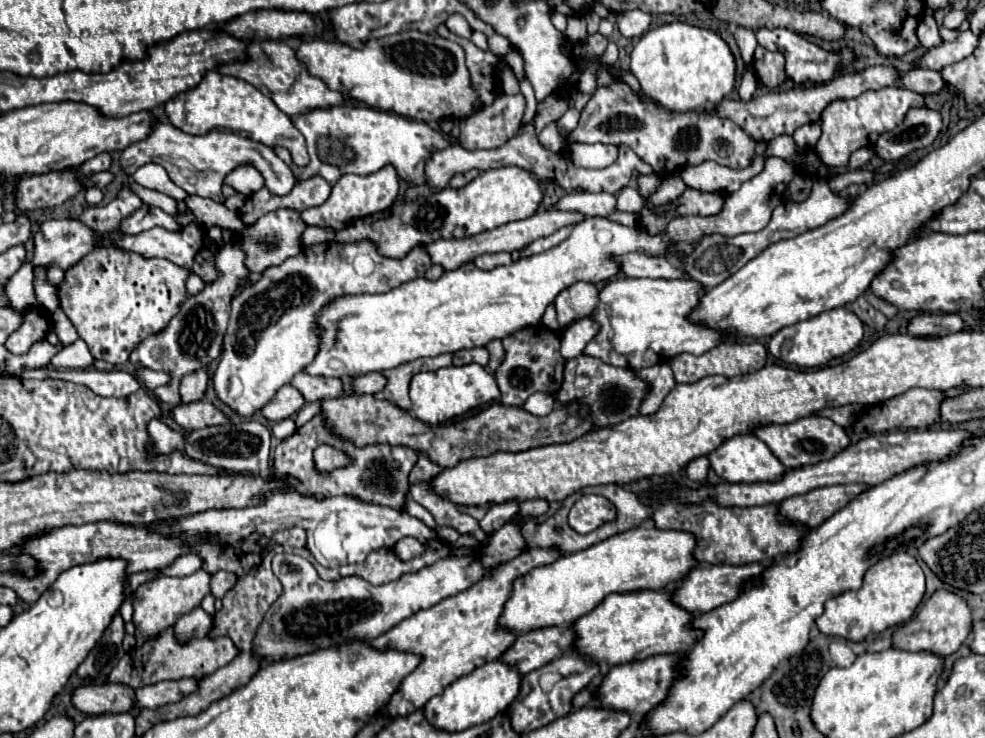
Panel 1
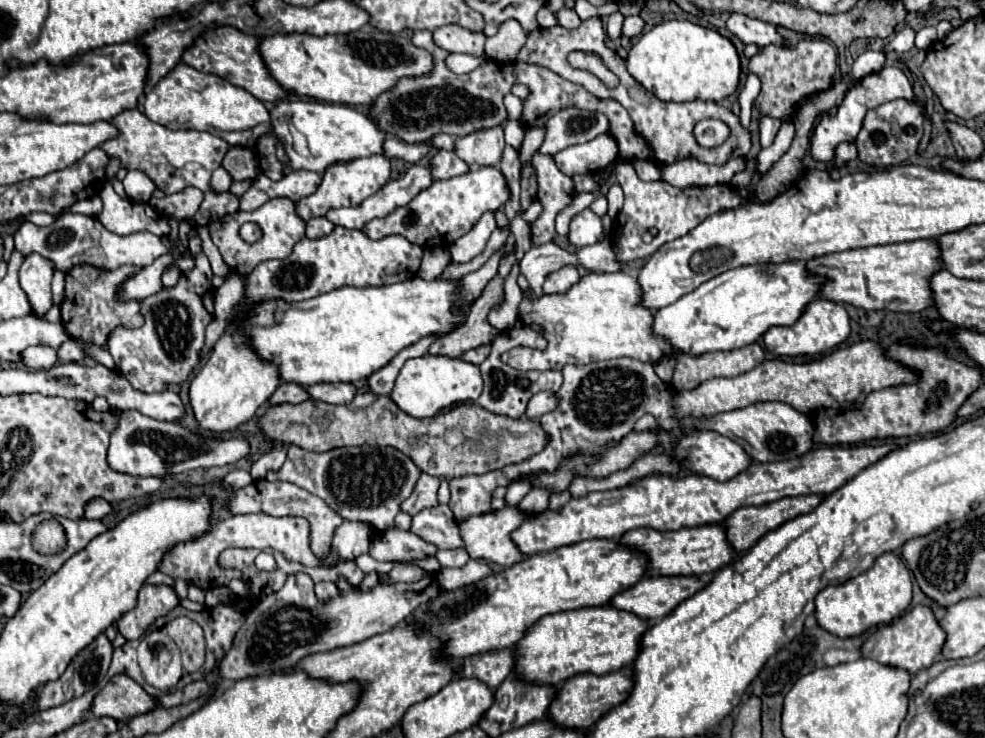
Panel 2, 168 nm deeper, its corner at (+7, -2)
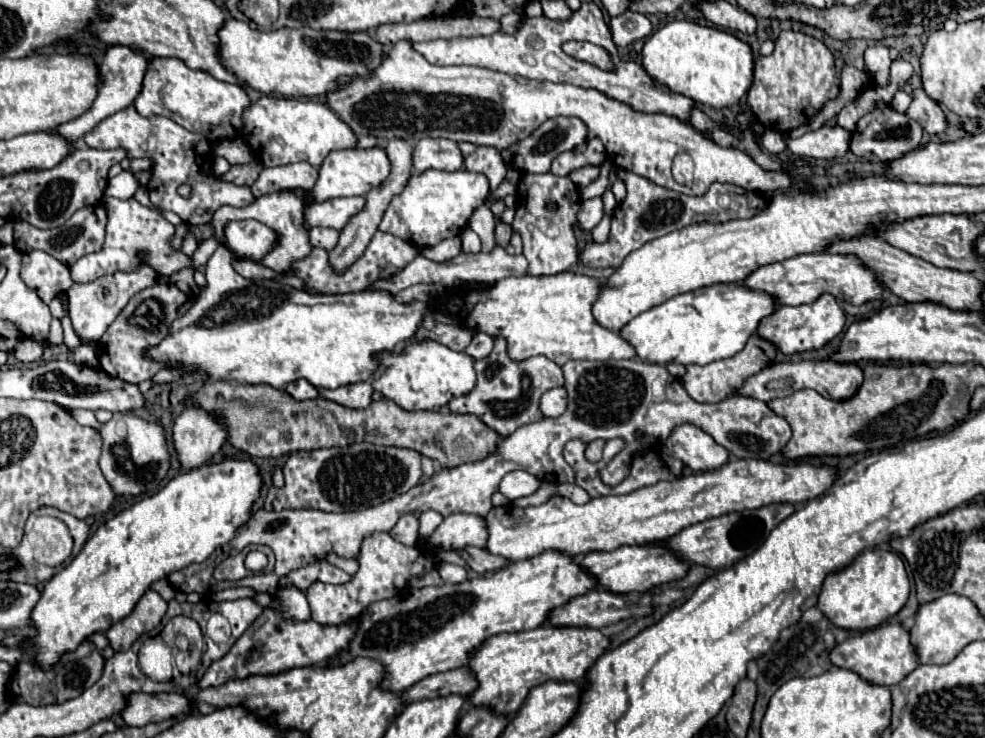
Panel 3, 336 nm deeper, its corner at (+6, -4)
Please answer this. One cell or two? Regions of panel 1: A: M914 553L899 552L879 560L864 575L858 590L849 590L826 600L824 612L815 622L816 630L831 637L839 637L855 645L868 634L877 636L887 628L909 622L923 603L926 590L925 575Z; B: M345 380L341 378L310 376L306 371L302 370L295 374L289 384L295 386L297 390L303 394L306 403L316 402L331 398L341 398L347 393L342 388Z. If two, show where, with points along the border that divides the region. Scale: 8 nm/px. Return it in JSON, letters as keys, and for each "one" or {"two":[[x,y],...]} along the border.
{"A":"one","B":"one"}

